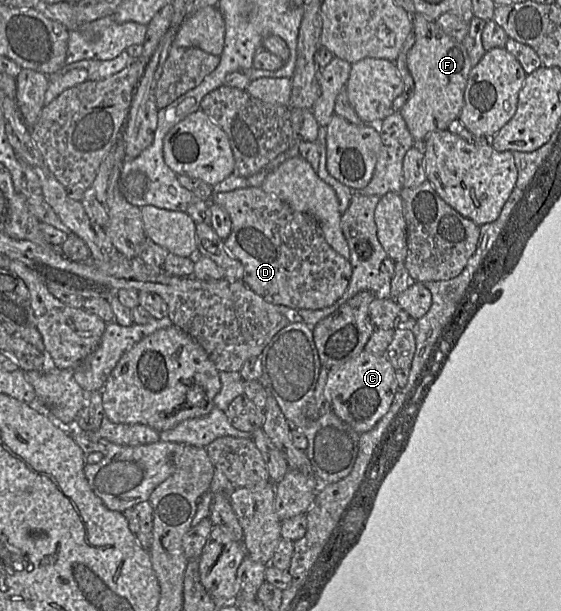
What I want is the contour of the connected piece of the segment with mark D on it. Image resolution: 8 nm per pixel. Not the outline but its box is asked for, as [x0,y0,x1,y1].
[212,187,352,310]

